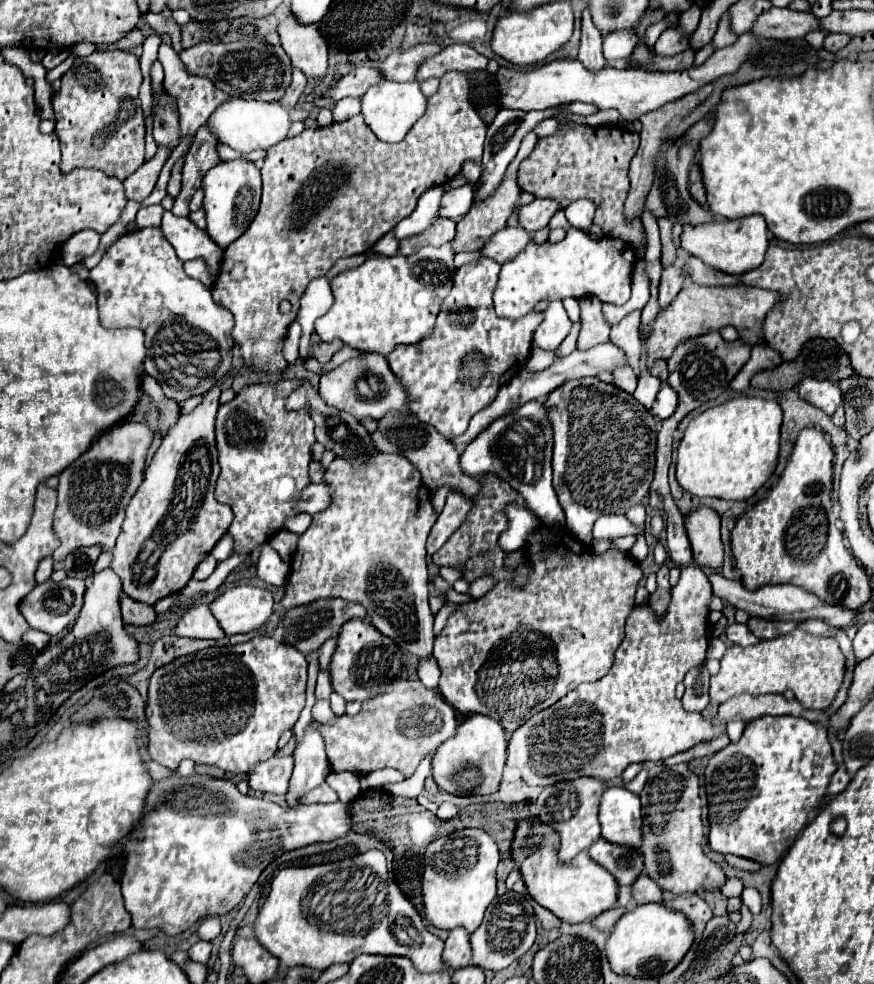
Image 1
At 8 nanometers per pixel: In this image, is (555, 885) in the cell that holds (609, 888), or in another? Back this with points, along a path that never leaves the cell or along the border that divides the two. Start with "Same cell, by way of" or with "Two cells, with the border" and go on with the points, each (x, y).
Same cell, by way of (582, 882)

